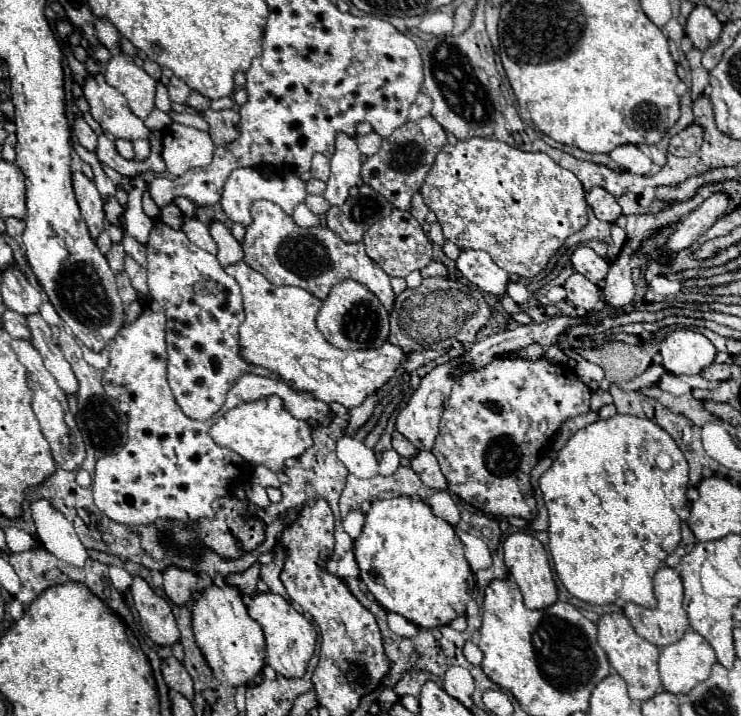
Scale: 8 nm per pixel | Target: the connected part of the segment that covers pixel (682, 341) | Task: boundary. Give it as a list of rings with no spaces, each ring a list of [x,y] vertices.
[[[675,329],[661,341],[663,367],[673,375],[697,375],[715,359],[715,345],[691,329]]]

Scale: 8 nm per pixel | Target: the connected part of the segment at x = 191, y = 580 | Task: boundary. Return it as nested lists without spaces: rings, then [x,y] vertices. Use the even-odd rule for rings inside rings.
[[[167,567],[163,571],[163,579],[165,579],[163,589],[167,597],[177,605],[187,603],[191,595],[197,591],[197,575],[193,571],[179,569],[179,567]]]

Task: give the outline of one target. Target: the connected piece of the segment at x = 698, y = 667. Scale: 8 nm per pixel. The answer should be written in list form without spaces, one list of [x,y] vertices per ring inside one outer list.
[[[687,629],[677,643],[661,649],[658,658],[661,687],[657,693],[661,689],[675,695],[687,693],[709,677],[715,661],[715,651],[705,637]]]

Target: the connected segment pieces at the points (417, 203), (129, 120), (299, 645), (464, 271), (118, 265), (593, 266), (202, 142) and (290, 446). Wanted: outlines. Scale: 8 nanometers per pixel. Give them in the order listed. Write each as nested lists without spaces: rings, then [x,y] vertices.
[[[415,193],[415,195],[413,195],[409,213],[411,213],[419,223],[423,223],[423,221],[425,221],[425,215],[429,213],[429,209],[427,209],[427,205],[425,205],[425,203],[421,203],[421,195],[419,195],[419,193]]]
[[[101,73],[85,77],[83,95],[91,107],[89,113],[105,129],[105,133],[129,141],[147,139],[151,135],[143,121],[131,113],[125,97],[111,85],[107,85]]]
[[[257,593],[249,603],[249,615],[263,627],[267,663],[283,677],[301,677],[315,651],[317,631],[309,619],[305,619],[289,601],[277,593]]]
[[[461,249],[455,261],[457,269],[465,279],[477,285],[481,291],[491,295],[503,295],[509,283],[509,273],[493,263],[493,259],[485,251]]]
[[[113,243],[111,251],[107,253],[107,261],[109,261],[111,269],[113,269],[113,271],[121,271],[121,269],[123,269],[123,259],[125,259],[123,245],[121,245],[121,243]]]
[[[579,245],[571,253],[571,265],[575,271],[585,275],[593,283],[603,279],[607,275],[607,269],[609,269],[609,263],[603,257],[599,257],[593,249],[589,249],[587,245]]]
[[[172,123],[171,129],[167,129],[164,134],[162,155],[171,175],[181,177],[189,169],[207,167],[211,163],[215,145],[205,131],[179,123],[175,123],[173,129]]]
[[[277,395],[243,403],[229,409],[211,427],[211,437],[217,445],[239,453],[245,461],[253,465],[267,465],[271,471],[283,471],[283,461],[289,457],[299,457],[311,445],[311,425],[307,421],[295,419]]]

